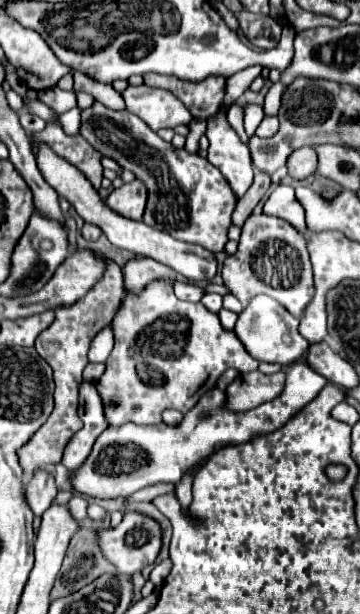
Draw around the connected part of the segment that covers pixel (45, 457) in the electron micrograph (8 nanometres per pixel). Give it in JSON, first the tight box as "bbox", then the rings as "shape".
{"bbox":[18,264,124,476],"shape":[[[110,264],[110,272],[106,272],[102,284],[94,286],[94,292],[88,292],[86,298],[78,300],[78,304],[72,304],[70,308],[56,308],[56,318],[50,324],[50,328],[38,334],[34,348],[50,364],[54,372],[56,390],[54,390],[54,410],[50,418],[36,430],[36,434],[22,448],[18,448],[20,466],[28,476],[32,476],[40,468],[60,464],[66,444],[82,428],[82,420],[78,418],[78,388],[82,384],[82,370],[88,364],[88,348],[92,338],[116,316],[122,294],[124,292],[120,266]]]}

